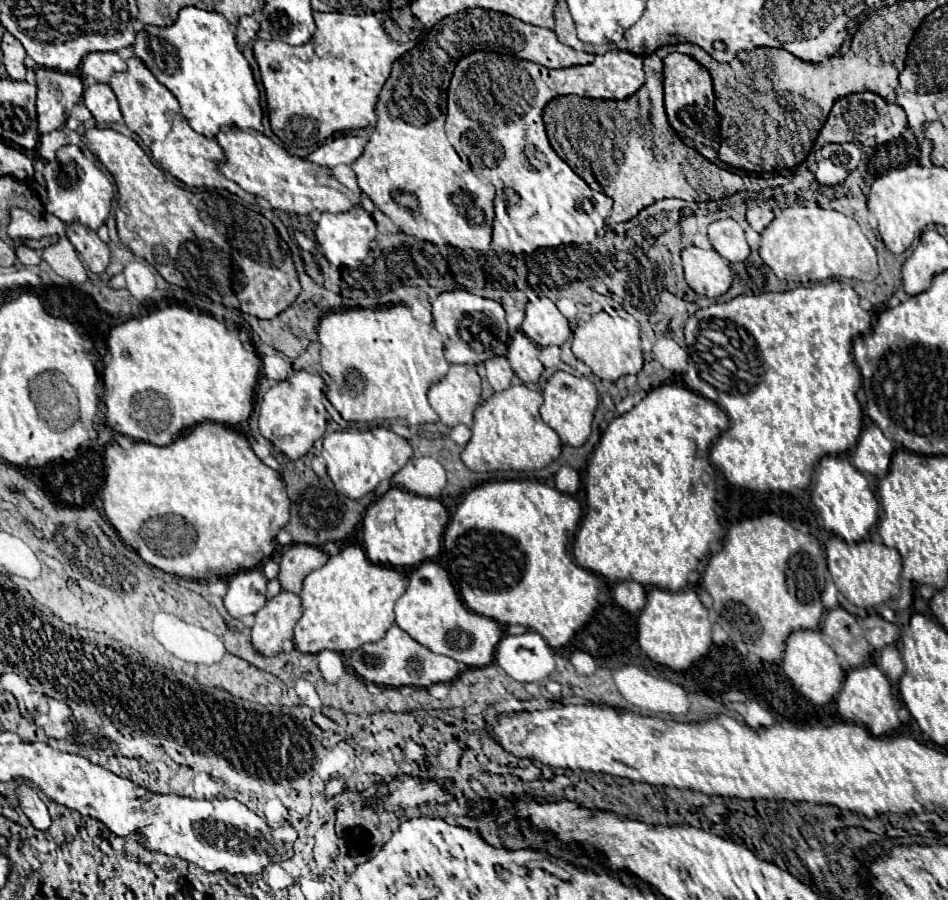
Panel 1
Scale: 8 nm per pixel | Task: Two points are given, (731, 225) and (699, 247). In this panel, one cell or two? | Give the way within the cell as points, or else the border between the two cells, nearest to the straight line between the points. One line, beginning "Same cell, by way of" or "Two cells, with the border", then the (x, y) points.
Two cells, with the border (711, 222), (707, 228), (709, 240), (711, 240), (713, 248), (732, 265)

